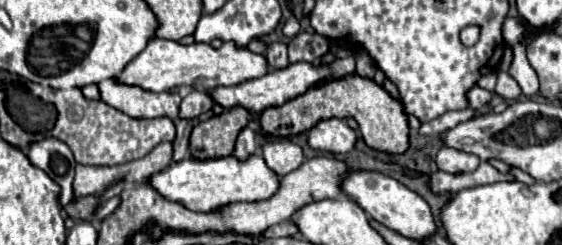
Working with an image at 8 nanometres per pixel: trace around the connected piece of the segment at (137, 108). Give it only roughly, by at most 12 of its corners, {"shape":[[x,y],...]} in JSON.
{"shape":[[98,83],[102,101],[134,119],[178,117],[178,93]]}

